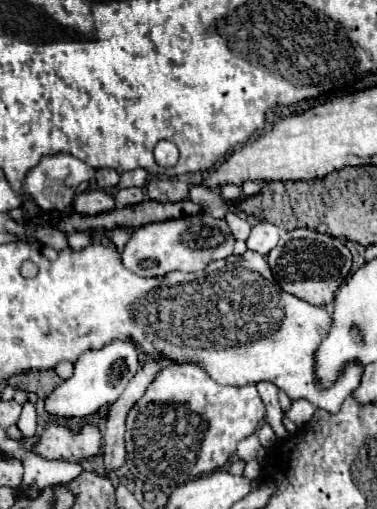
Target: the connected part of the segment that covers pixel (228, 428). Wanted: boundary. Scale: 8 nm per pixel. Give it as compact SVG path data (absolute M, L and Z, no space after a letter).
M170 363L148 385L142 399L134 403L126 417L126 453L138 471L160 489L174 489L204 473L212 473L226 465L228 457L236 453L240 439L250 437L264 419L266 409L254 385L232 387L218 385L210 375L194 363Z

